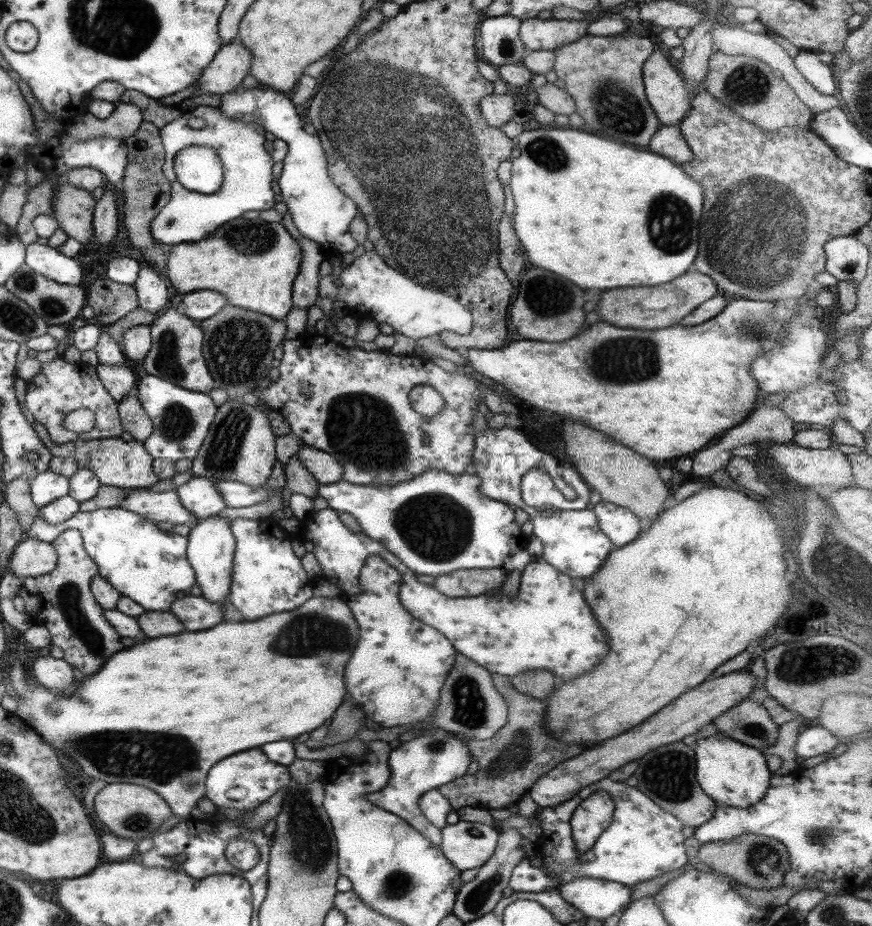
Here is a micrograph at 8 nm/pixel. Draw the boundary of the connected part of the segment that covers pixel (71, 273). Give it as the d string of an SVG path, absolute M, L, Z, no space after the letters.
M36 242L26 245L25 265L33 272L65 286L79 286L81 266L73 257L64 256L57 248Z

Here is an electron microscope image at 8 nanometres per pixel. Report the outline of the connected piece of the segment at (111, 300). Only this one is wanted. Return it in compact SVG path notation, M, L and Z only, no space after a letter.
M96 279L88 286L85 304L93 309L91 321L102 327L131 312L138 306L136 290L133 285L127 286L109 280Z

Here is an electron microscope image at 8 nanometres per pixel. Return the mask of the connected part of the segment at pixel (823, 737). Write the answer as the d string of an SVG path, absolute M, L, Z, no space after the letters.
M817 725L808 727L797 735L795 754L803 759L813 758L819 754L831 752L839 743L839 737L833 736L829 730Z

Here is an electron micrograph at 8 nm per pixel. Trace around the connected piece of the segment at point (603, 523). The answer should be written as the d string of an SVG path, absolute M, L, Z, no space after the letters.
M599 501L594 504L592 511L601 532L611 541L614 548L629 544L641 532L639 518L621 505Z

